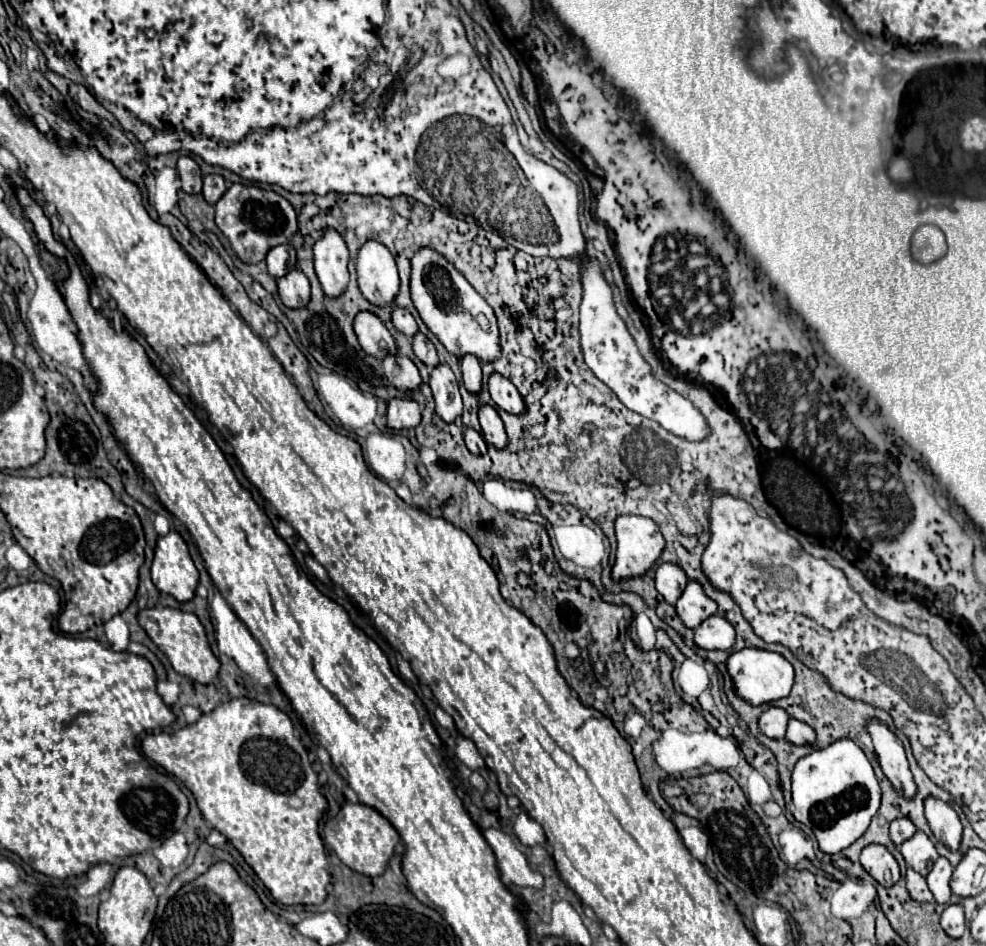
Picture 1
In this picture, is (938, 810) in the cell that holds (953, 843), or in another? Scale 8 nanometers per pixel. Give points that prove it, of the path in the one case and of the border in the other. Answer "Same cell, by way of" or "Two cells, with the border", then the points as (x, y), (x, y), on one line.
Same cell, by way of (949, 825)

